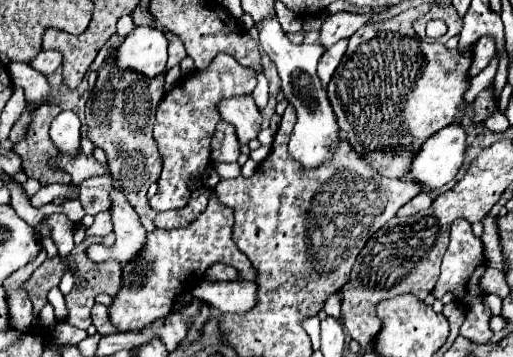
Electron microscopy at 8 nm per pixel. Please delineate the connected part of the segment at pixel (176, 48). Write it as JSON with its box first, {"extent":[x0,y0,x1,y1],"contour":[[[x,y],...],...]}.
{"extent":[161,28,187,70],"contour":[[[161,28],[161,30],[165,32],[165,36],[167,36],[167,40],[169,40],[169,60],[167,60],[167,70],[171,70],[173,66],[177,66],[177,64],[187,56],[187,52],[185,52],[183,42],[181,42],[173,32],[169,32],[167,28]]]}

